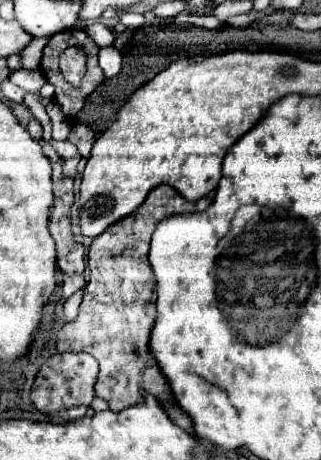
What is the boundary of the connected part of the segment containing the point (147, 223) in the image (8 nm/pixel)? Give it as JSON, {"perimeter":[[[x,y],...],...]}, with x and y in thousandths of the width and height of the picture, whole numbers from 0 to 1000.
{"perimeter":[[[523,402],[486,407],[461,420],[436,454],[374,485],[355,485],[305,511],[274,546],[280,602],[262,624],[249,680],[231,698],[199,707],[174,724],[174,759],[280,767],[305,793],[299,863],[343,876],[343,893],[374,898],[424,876],[449,872],[449,850],[480,859],[542,924],[598,941],[598,911],[555,885],[523,824],[498,807],[492,785],[467,772],[467,724],[486,702],[486,602],[461,572],[467,511],[492,480],[548,463],[604,459],[604,441],[586,441],[548,411]]]}

